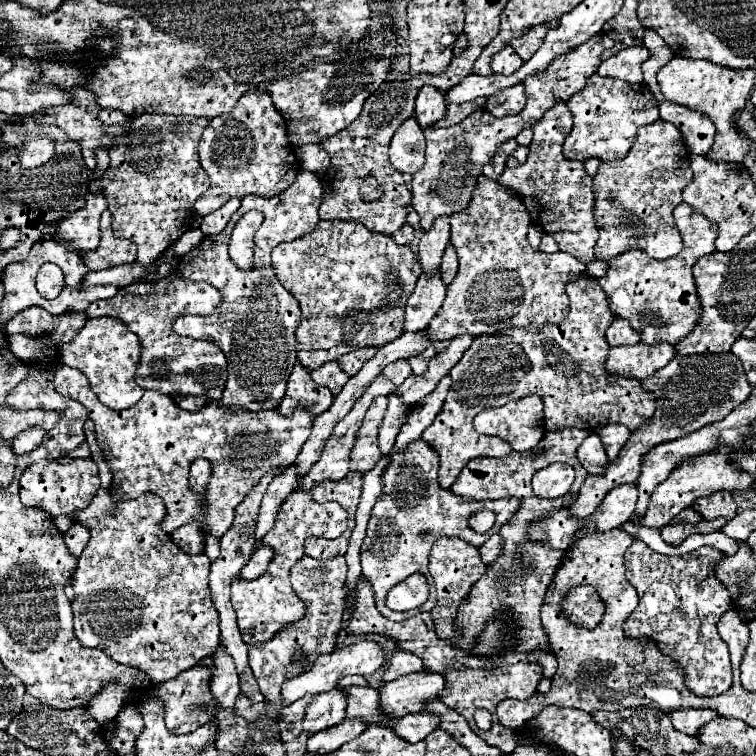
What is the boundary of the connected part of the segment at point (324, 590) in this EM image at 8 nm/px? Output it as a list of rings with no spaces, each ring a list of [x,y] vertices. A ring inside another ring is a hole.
[[[303,556],[299,562],[295,562],[291,568],[291,586],[295,594],[301,600],[305,600],[307,616],[299,620],[299,624],[279,632],[279,636],[263,644],[263,648],[249,650],[249,666],[253,670],[253,676],[265,700],[277,710],[277,716],[283,710],[281,684],[303,674],[307,668],[311,668],[311,664],[321,654],[329,654],[335,648],[335,632],[339,630],[339,616],[341,616],[343,598],[345,598],[345,592],[343,592],[345,576],[347,576],[345,556],[335,556],[329,560],[317,560],[311,556]],[[301,566],[307,574],[301,574]]]

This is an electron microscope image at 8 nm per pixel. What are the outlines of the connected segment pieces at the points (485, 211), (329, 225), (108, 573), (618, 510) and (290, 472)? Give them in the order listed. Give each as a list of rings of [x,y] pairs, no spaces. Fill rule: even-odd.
[[[479,178],[477,188],[473,192],[471,204],[467,212],[451,218],[451,244],[459,256],[459,272],[455,280],[447,286],[447,296],[443,308],[435,314],[431,324],[427,326],[427,334],[431,340],[451,340],[459,334],[495,334],[507,326],[527,326],[527,324],[543,324],[543,322],[559,322],[569,312],[569,300],[565,294],[567,280],[575,280],[585,274],[585,264],[565,252],[541,254],[535,252],[527,244],[527,228],[531,224],[531,216],[525,204],[519,198],[511,198],[499,182]]]
[[[321,220],[313,232],[293,242],[279,244],[273,250],[273,268],[279,282],[295,296],[303,312],[297,326],[297,358],[307,370],[315,370],[353,350],[383,346],[399,338],[403,332],[403,308],[407,296],[421,276],[419,258],[409,244],[399,246],[391,236],[371,232],[357,220]]]
[[[99,488],[85,508],[71,512],[71,518],[83,524],[91,534],[73,574],[73,624],[77,640],[83,646],[99,648],[113,660],[143,670],[155,684],[179,676],[179,672],[215,652],[219,642],[219,618],[209,594],[211,560],[203,554],[191,556],[171,540],[161,526],[165,504],[155,492],[145,492],[135,500],[113,502],[109,490]]]
[[[621,484],[621,486],[613,488],[603,498],[599,508],[593,512],[597,530],[609,532],[613,528],[619,528],[635,512],[635,502],[637,502],[637,486],[635,484]]]
[[[291,464],[291,468],[287,468],[283,474],[277,474],[273,478],[273,482],[269,484],[261,508],[259,508],[259,518],[257,518],[257,528],[255,528],[255,538],[261,540],[263,534],[267,534],[271,530],[271,524],[275,522],[275,516],[283,504],[283,500],[293,492],[295,482],[297,482],[297,466]]]

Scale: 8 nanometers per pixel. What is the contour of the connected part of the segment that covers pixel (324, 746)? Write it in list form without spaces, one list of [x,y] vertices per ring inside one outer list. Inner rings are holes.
[[[345,718],[343,722],[323,730],[323,732],[313,734],[307,740],[307,752],[319,752],[319,754],[333,752],[333,750],[341,748],[343,744],[347,744],[349,740],[353,740],[355,736],[359,736],[367,726],[369,724],[361,718]]]

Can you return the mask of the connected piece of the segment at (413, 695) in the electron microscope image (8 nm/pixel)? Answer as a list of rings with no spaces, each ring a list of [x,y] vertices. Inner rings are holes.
[[[417,672],[411,676],[401,676],[393,682],[387,682],[381,688],[383,696],[383,712],[391,712],[391,716],[405,716],[413,712],[421,712],[427,702],[433,702],[439,698],[439,692],[445,688],[445,676],[437,672]]]

